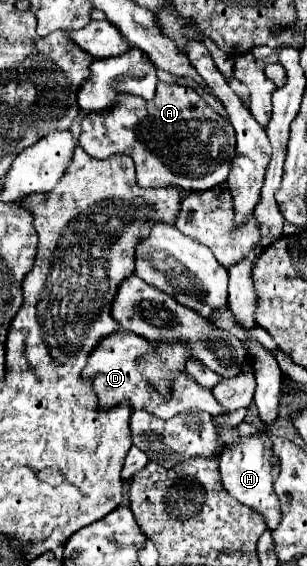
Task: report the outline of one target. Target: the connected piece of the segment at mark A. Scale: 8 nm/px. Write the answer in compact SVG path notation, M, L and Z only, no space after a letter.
M165 82L157 84L157 94L153 100L143 100L137 96L121 96L119 104L111 112L87 114L81 122L79 146L97 160L103 160L113 154L131 156L137 166L137 184L143 188L179 186L187 192L209 190L209 186L225 182L235 154L235 138L231 122L219 116L195 88Z

